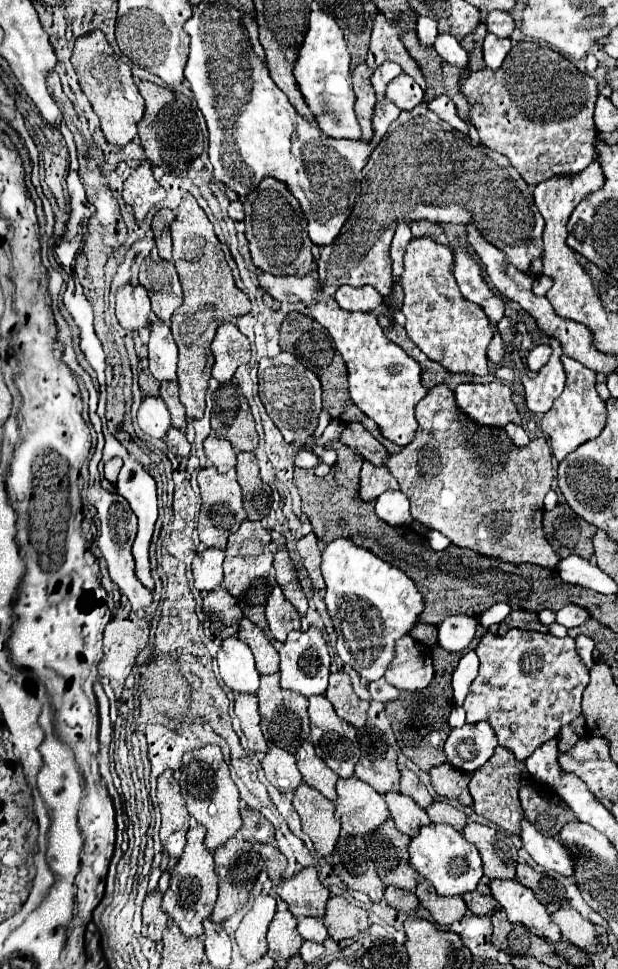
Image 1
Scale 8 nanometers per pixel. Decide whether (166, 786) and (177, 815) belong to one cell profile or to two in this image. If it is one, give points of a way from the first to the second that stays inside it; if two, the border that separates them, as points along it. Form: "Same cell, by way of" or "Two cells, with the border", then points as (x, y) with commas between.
Same cell, by way of (169, 802)

